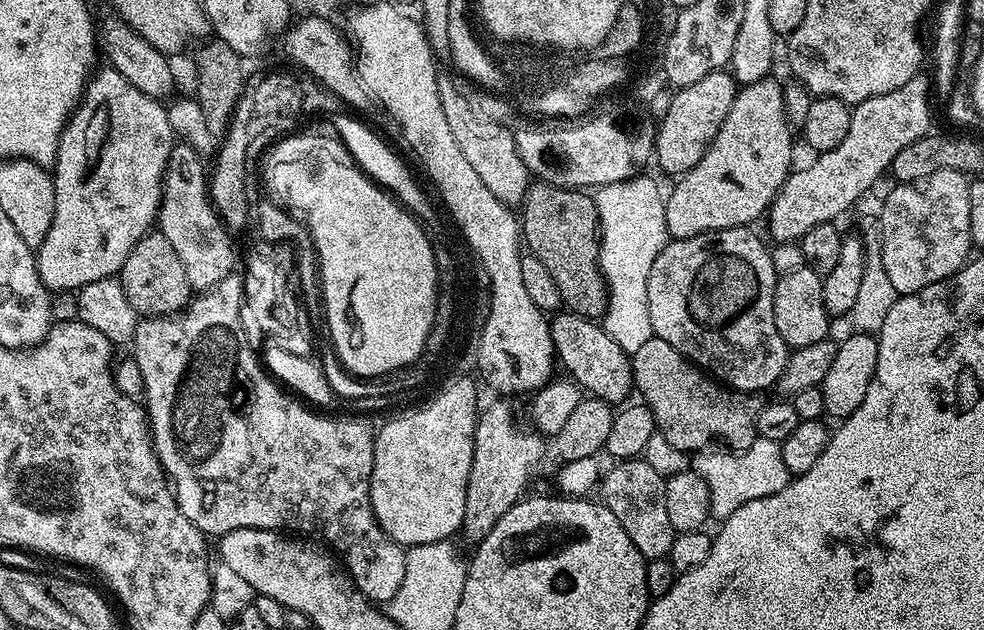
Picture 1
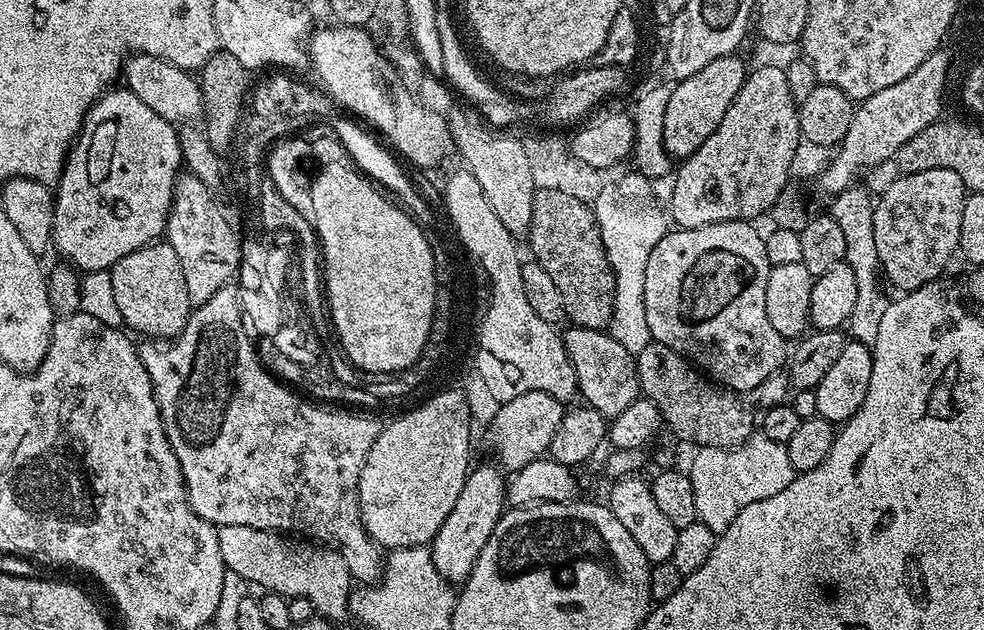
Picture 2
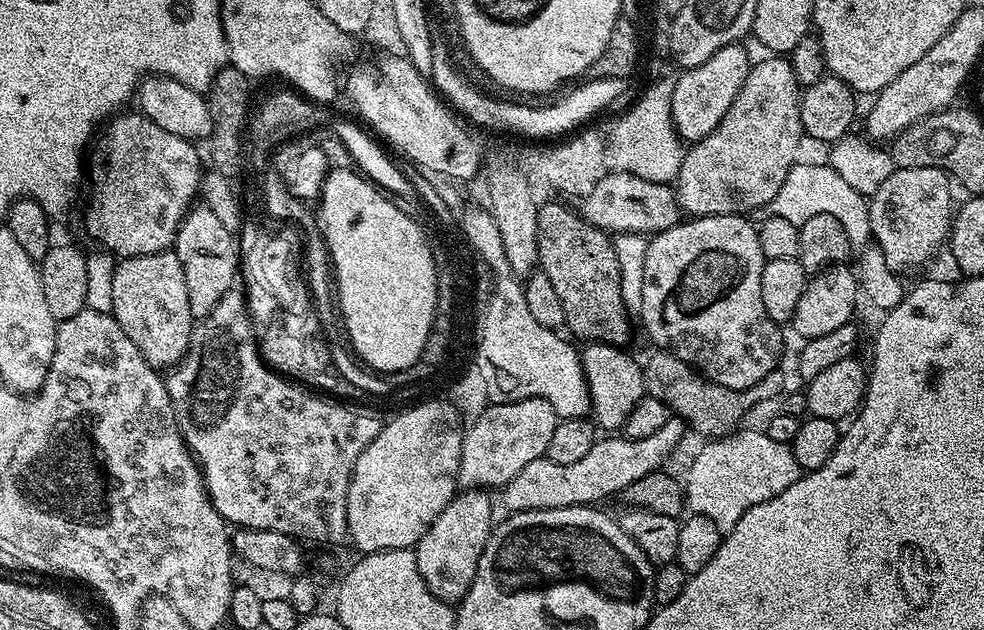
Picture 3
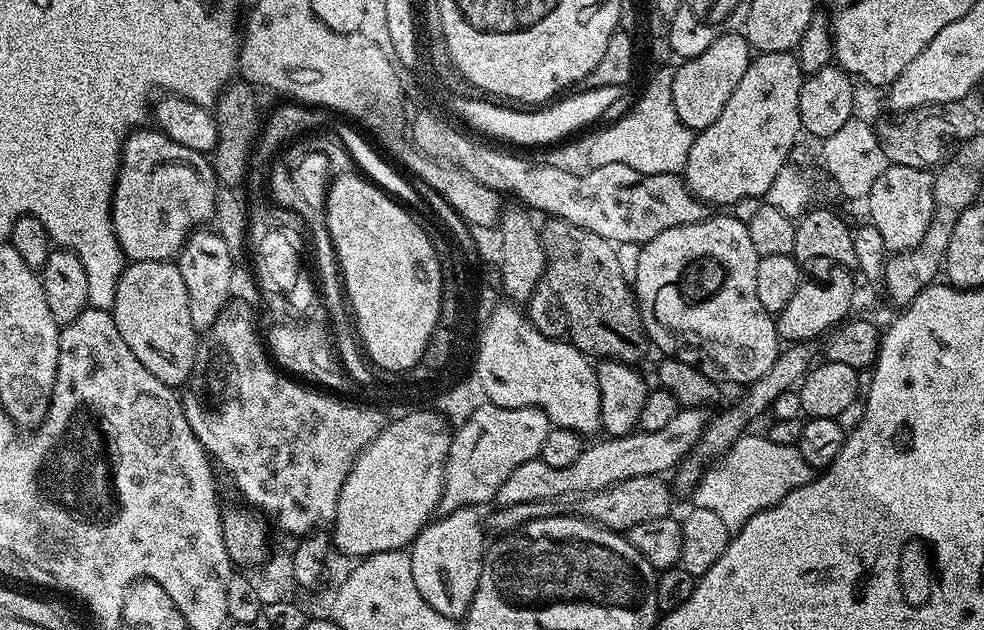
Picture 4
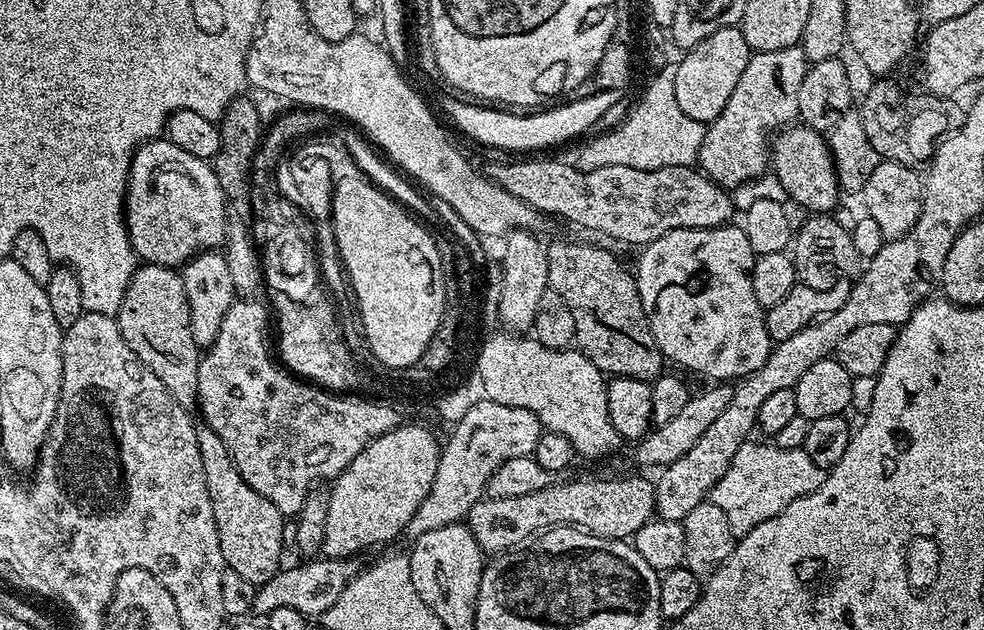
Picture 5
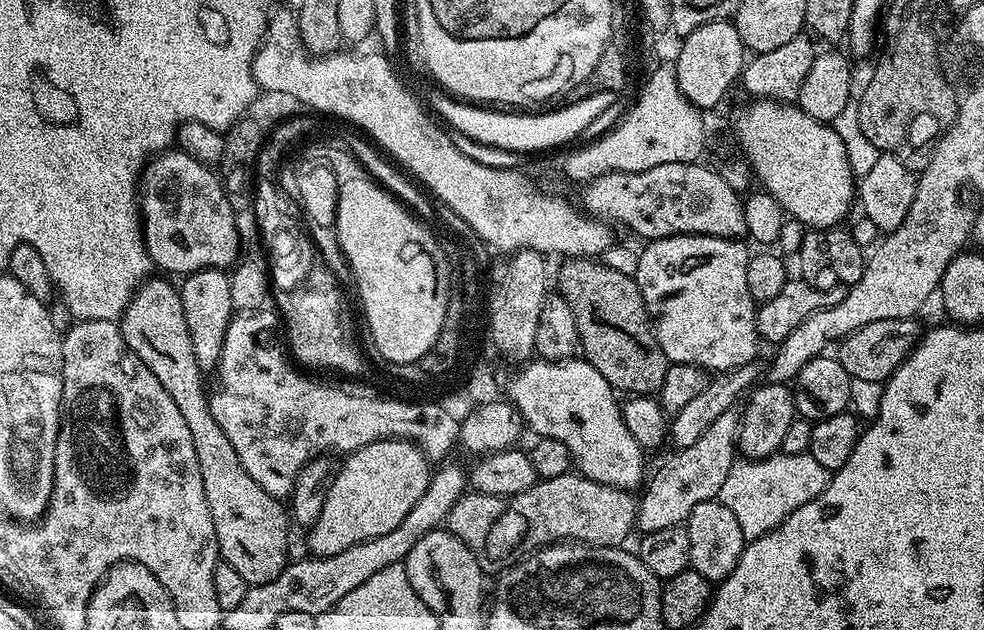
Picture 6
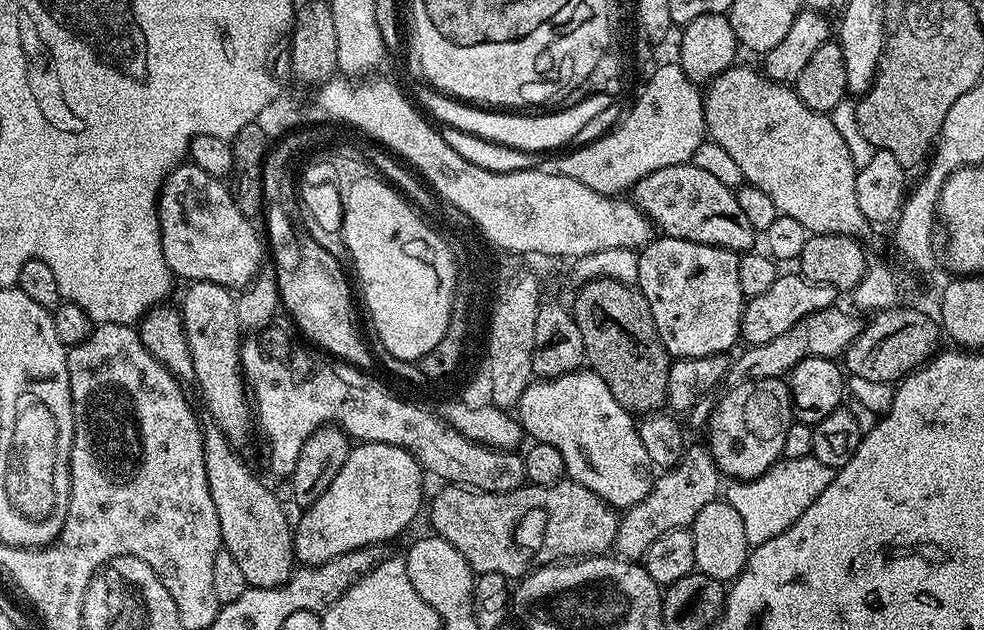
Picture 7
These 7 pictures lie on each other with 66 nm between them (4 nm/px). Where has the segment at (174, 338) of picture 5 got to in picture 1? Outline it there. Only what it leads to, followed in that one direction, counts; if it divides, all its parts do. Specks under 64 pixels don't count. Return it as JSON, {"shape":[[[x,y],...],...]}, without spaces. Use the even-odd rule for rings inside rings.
{"shape":[[[158,230],[144,233],[140,241],[130,250],[126,262],[120,267],[118,279],[128,299],[128,305],[145,317],[171,316],[188,307],[188,301],[194,295],[194,289],[188,284],[186,270],[182,270],[182,258],[166,242]]]}

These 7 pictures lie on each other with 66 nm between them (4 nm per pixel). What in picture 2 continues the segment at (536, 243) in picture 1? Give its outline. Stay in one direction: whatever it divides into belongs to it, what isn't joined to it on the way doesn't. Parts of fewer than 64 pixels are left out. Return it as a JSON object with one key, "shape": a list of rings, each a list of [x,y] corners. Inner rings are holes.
{"shape":[[[537,191],[527,240],[532,247],[531,259],[550,274],[562,293],[565,317],[578,328],[607,329],[615,310],[615,272],[607,260],[593,209],[565,191]]]}

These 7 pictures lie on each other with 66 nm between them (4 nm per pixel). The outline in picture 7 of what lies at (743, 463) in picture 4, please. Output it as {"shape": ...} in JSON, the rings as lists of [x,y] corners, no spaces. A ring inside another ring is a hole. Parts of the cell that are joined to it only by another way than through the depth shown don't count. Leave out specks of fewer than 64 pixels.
{"shape":[[[811,455],[789,460],[781,458],[774,466],[770,466],[770,470],[766,470],[766,474],[758,478],[729,483],[726,499],[742,517],[742,527],[746,529],[746,542],[749,546],[770,542],[770,538],[778,538],[778,534],[794,526],[794,522],[798,522],[798,518],[806,514],[806,509],[814,506],[818,494],[822,494],[822,490],[830,486],[833,475],[833,468],[822,466],[822,462],[818,462]]]}

